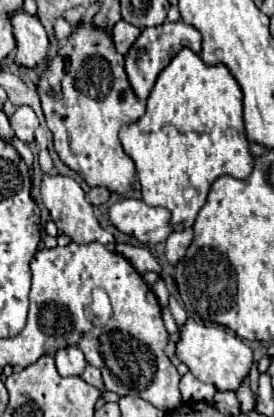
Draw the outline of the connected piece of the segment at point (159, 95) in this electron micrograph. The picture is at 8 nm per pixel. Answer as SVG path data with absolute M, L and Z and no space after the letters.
M183 48L171 64L157 76L157 82L149 94L147 100L147 112L131 124L125 124L119 132L121 144L125 152L133 158L137 176L141 182L141 194L143 202L149 206L163 206L171 212L171 228L173 232L181 232L185 228L191 228L199 210L207 202L207 194L211 184L223 176L235 176L235 178L247 178L251 174L251 152L249 142L243 128L243 94L235 78L225 66L205 66L203 60L191 52L189 48Z

